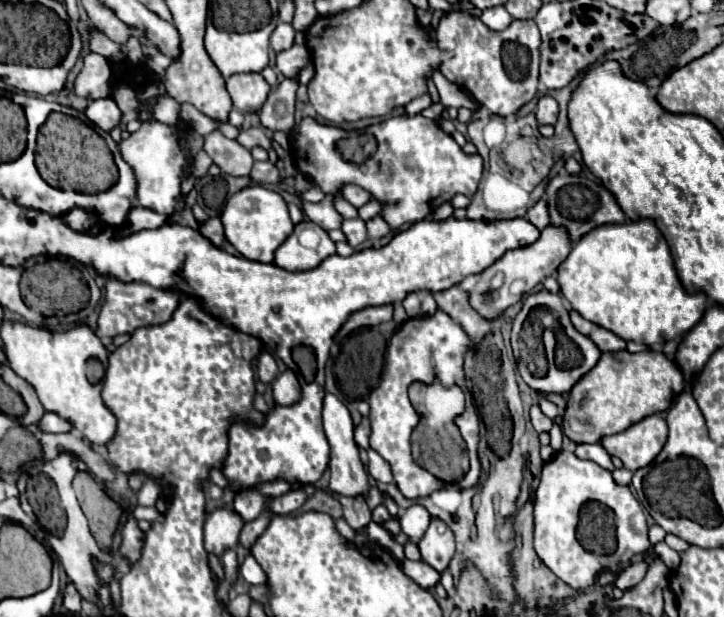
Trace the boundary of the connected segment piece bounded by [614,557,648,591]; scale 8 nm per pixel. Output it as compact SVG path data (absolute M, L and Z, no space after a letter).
M634 557L634 559L622 569L622 573L618 575L618 579L616 579L614 585L616 585L618 589L626 591L626 589L638 585L638 583L644 579L646 571L648 571L646 559L644 559L644 557Z

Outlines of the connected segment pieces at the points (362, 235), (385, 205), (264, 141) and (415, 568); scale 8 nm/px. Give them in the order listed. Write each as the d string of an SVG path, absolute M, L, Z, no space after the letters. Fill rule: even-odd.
M344 219L342 221L342 231L346 235L346 241L352 247L358 247L362 241L366 241L366 225L362 219Z
M398 115L392 119L382 121L376 125L376 131L372 129L372 135L376 137L378 151L376 161L380 163L348 163L340 149L338 141L345 139L348 131L338 127L320 125L314 119L304 119L296 129L292 131L292 159L300 173L310 177L324 193L326 199L320 203L302 203L304 215L328 231L328 193L330 193L330 179L336 181L336 189L332 193L338 193L342 183L354 183L360 185L364 191L368 191L376 201L382 205L382 219L392 227L398 229L404 223L416 223L426 219L436 207L450 201L454 195L462 193L466 197L474 197L478 183L482 179L484 163L482 157L466 155L462 147L452 139L452 135L444 133L440 125L432 119L426 119L422 115ZM378 165L390 167L390 175L380 175Z
M242 129L240 135L238 135L238 143L244 145L246 149L252 149L252 147L262 147L266 151L270 151L270 139L260 131L260 129Z
M404 559L402 561L402 571L414 579L420 587L426 587L426 589L432 589L436 583L440 583L440 573L434 571L434 567L430 567L428 563L424 561L410 561L410 559Z

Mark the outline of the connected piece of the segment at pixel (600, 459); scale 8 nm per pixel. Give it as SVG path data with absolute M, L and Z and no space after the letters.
M578 443L574 453L576 453L576 457L580 457L580 459L590 459L590 461L598 463L598 465L604 467L604 469L614 471L612 457L610 457L610 453L604 449L602 443Z

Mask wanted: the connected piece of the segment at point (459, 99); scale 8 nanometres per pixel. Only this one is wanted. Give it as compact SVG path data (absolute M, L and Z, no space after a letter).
M438 69L432 71L432 79L434 79L434 85L438 89L438 95L444 107L456 107L456 109L458 107L468 107L470 111L474 111L478 107L478 103L472 95L468 95L458 85L448 81Z

